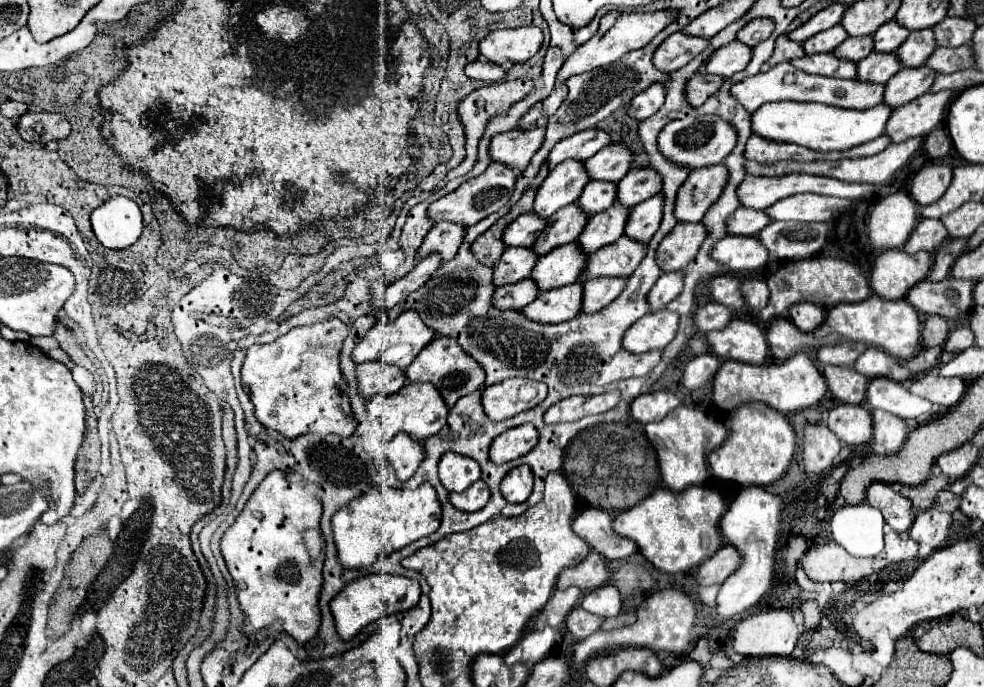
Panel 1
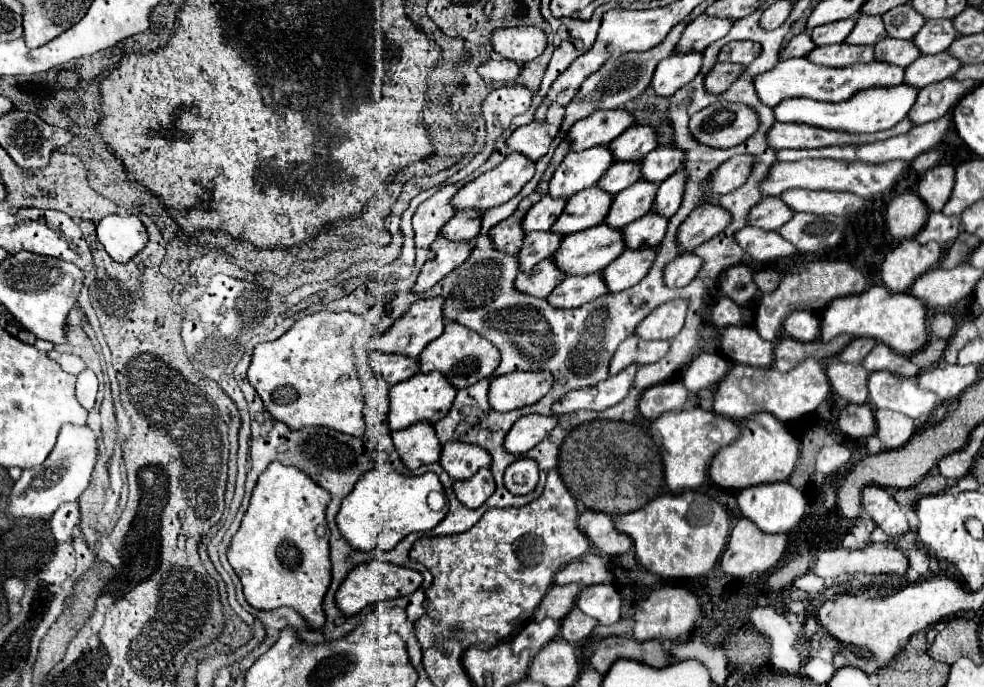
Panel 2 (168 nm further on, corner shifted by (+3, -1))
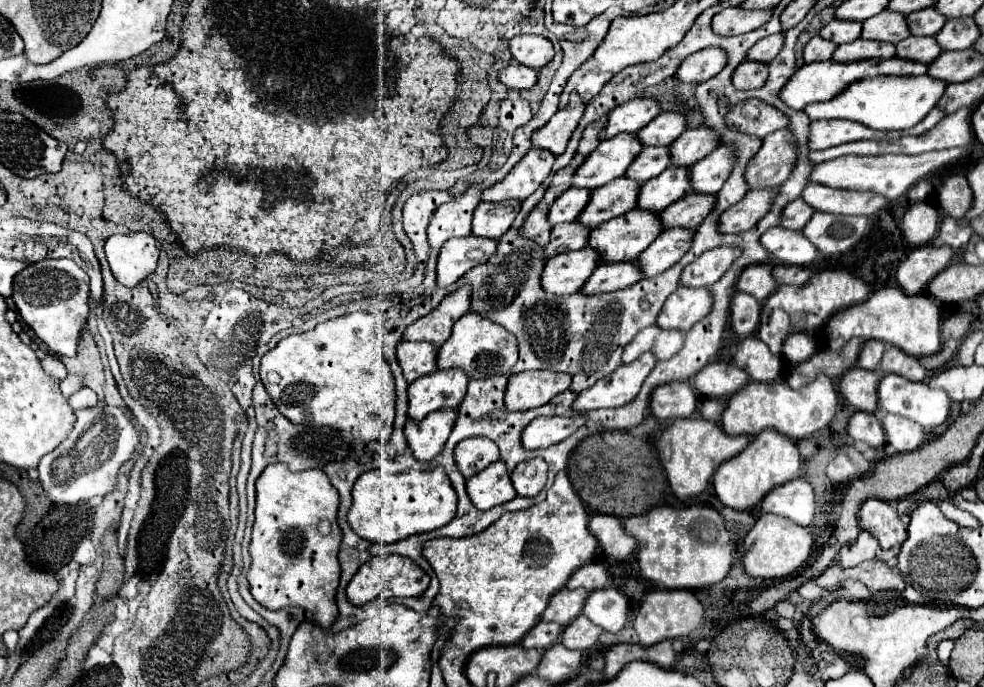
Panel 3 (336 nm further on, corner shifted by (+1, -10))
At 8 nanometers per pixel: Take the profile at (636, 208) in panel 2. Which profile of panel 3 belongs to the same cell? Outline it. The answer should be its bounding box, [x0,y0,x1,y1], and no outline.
[636,167,688,213]

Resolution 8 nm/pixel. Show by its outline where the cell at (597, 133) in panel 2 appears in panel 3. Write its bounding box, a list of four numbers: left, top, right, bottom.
[600,97,660,141]

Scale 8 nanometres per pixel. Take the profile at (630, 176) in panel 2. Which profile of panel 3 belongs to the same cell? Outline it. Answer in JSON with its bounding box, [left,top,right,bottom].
[626,147,670,183]

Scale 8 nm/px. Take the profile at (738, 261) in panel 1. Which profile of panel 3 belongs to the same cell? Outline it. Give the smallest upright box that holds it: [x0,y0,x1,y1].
[760,227,818,267]

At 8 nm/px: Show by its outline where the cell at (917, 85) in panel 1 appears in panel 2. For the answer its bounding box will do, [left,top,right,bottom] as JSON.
[904,52,962,88]

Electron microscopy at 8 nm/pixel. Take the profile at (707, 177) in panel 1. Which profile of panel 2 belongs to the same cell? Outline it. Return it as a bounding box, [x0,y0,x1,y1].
[706,154,754,202]

